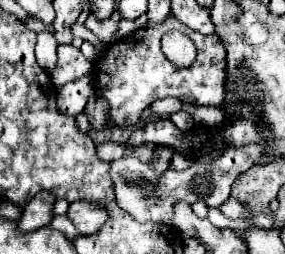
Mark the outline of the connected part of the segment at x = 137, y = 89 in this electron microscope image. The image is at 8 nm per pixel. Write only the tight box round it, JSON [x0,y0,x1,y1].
[95,16,225,126]

